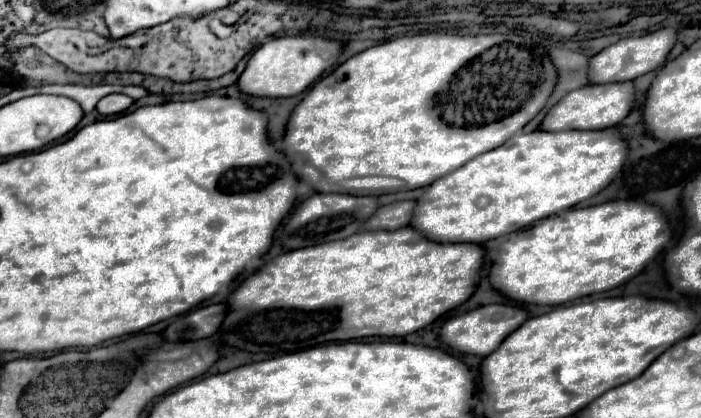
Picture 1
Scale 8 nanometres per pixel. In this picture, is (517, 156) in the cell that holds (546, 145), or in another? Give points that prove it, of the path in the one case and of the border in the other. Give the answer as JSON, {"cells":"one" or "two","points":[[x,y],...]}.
{"cells":"one","points":[[532,160],[515,167],[509,160]]}

